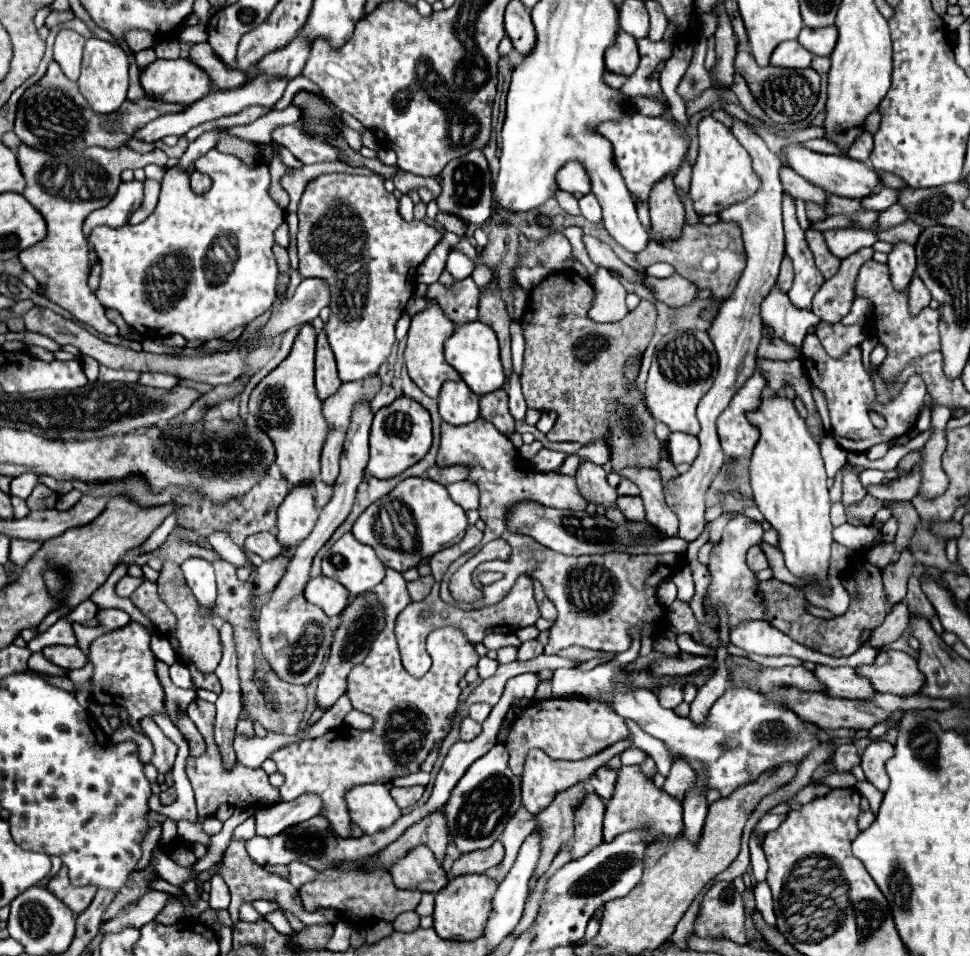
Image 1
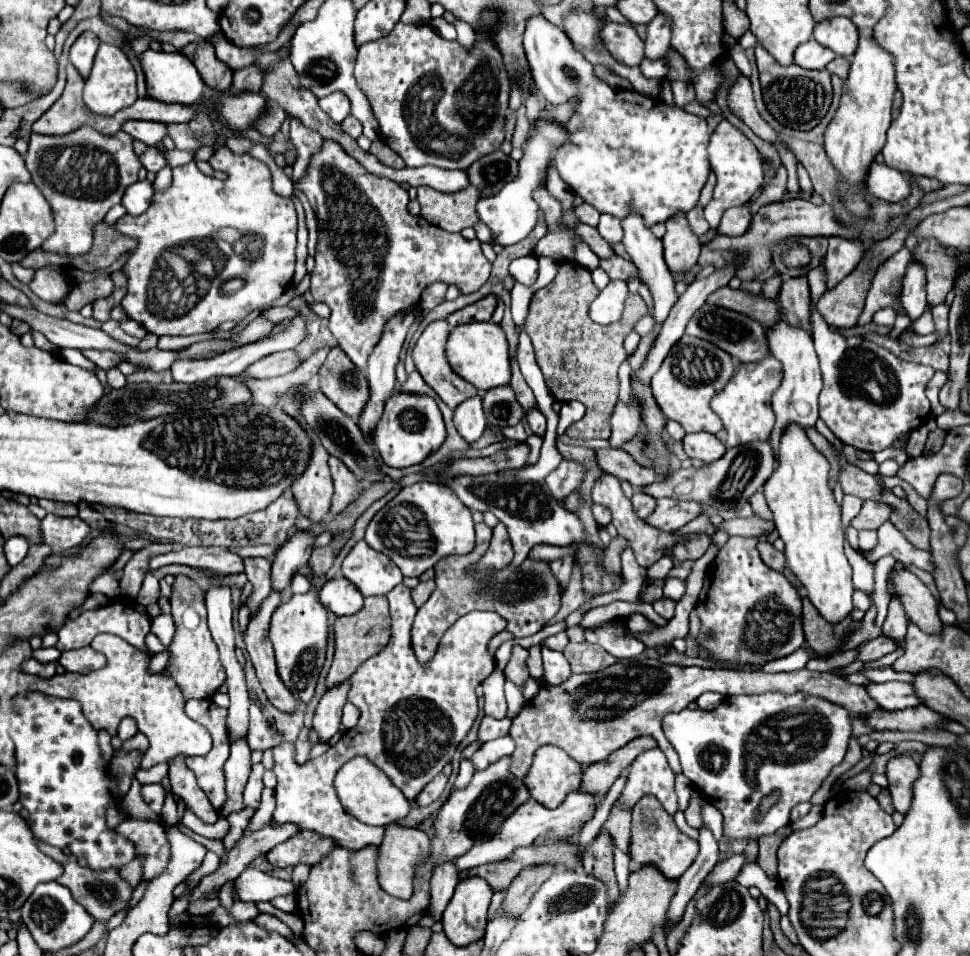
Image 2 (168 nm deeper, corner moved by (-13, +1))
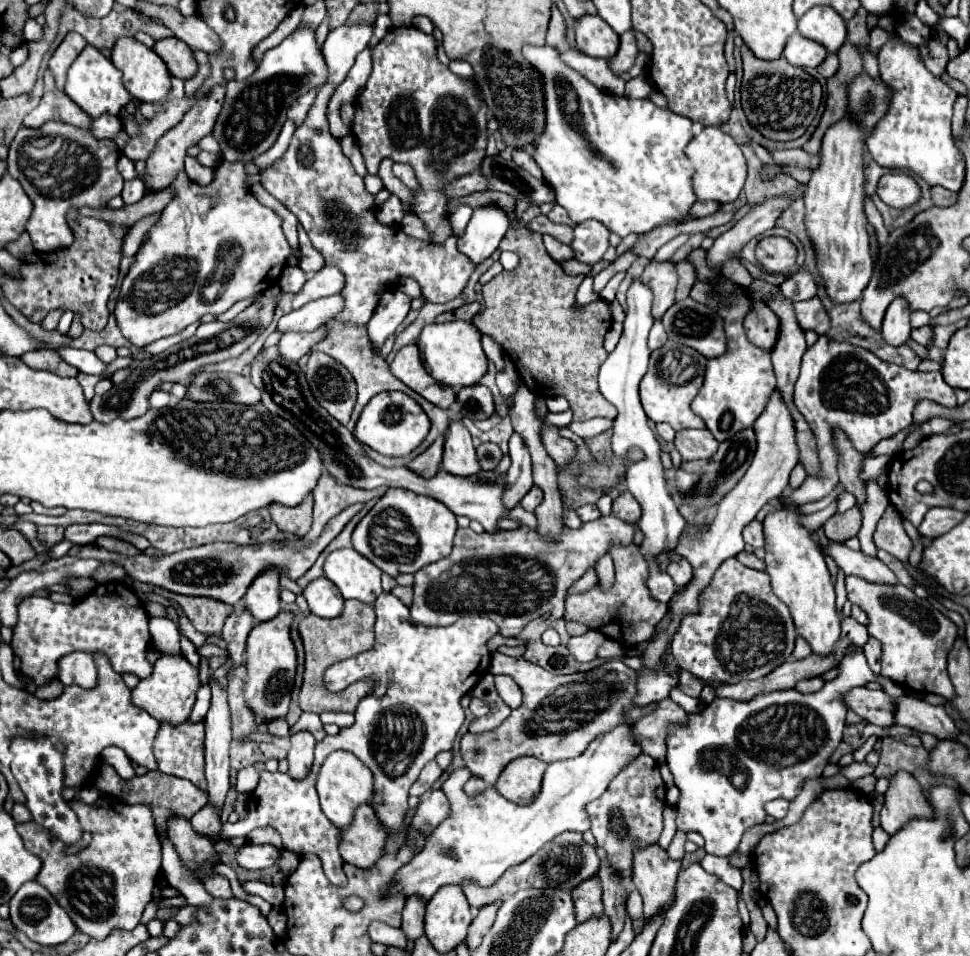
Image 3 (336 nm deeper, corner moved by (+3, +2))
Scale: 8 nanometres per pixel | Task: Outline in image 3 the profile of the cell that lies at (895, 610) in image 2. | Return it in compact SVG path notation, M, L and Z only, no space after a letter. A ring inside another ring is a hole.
M870 638L868 644L864 646L864 656L866 656L868 666L872 668L872 672L874 672L876 676L880 676L880 654L882 654L880 642L876 642L876 638Z

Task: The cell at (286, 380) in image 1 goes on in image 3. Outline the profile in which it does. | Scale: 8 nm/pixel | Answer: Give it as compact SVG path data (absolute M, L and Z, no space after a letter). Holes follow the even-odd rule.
M306 496L304 502L296 508L286 508L280 504L270 504L270 516L284 534L294 534L296 538L302 538L308 534L312 526L312 496Z

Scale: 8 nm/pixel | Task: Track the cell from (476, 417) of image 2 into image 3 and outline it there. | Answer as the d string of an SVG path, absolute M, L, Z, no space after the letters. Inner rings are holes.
M460 420L452 422L446 434L442 468L448 474L456 474L456 476L472 476L482 470L476 456L476 448L472 446L470 432L464 428Z

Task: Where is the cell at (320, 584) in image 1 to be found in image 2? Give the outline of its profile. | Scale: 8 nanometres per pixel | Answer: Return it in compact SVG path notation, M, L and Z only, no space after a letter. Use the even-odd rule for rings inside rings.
M334 577L320 589L320 603L334 615L352 615L362 609L364 597L356 591L356 585L344 577Z

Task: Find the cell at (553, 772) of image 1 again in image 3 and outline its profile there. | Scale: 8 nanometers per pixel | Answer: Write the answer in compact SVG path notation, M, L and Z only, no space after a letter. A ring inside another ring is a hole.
M532 756L516 758L502 770L494 788L510 802L528 804L540 792L540 782L546 766L546 762Z

